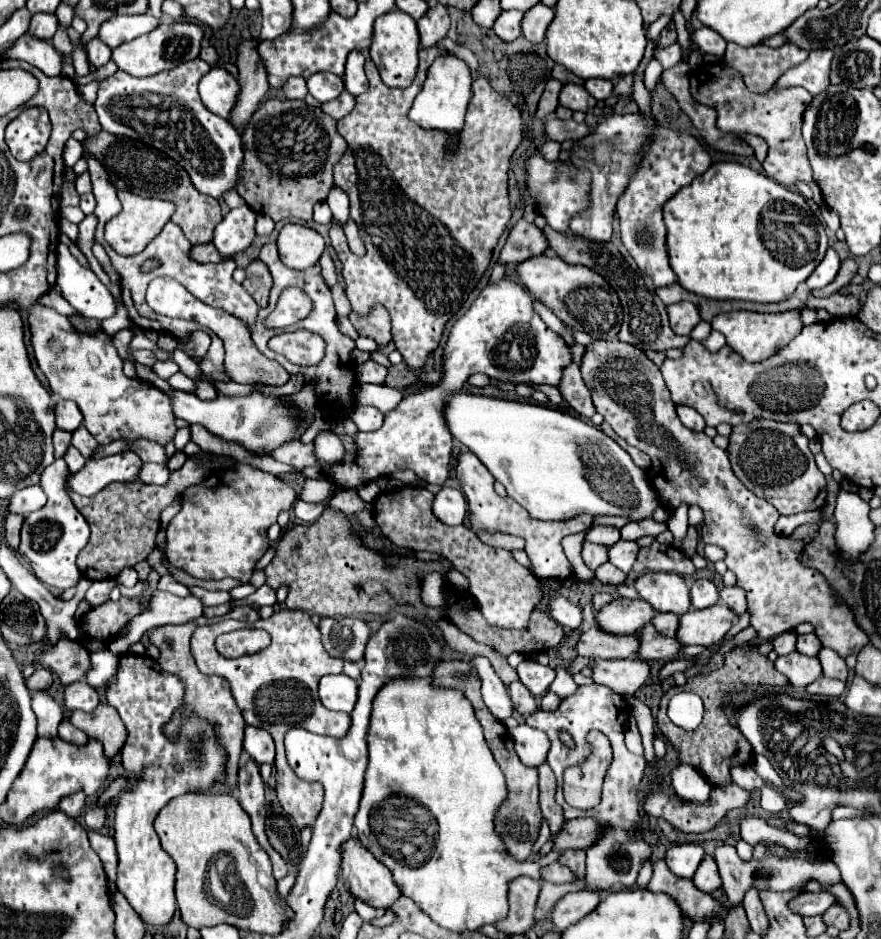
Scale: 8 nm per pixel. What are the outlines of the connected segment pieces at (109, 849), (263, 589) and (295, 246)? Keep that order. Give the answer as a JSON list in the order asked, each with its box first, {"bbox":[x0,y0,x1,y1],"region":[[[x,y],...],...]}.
[{"bbox":[86,830,118,880],"region":[[[86,830],[88,832],[88,840],[90,840],[90,846],[94,848],[94,852],[100,856],[102,864],[104,864],[104,870],[106,870],[106,876],[110,880],[116,878],[116,864],[118,864],[118,858],[116,858],[116,844],[110,836],[104,836],[100,832],[94,832],[94,830]]]},{"bbox":[233,586,276,607],"region":[[[260,586],[254,594],[250,594],[250,596],[246,596],[246,598],[242,598],[241,600],[234,600],[233,607],[248,605],[250,604],[258,604],[258,606],[274,606],[276,604],[276,592],[270,588],[270,586]]]},{"bbox":[276,224,324,270],"region":[[[284,224],[276,244],[282,264],[296,270],[318,264],[318,258],[324,252],[324,238],[316,230],[300,224]]]}]

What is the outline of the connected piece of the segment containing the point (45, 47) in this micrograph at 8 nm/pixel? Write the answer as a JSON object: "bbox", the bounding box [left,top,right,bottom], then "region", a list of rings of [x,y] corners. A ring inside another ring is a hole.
{"bbox":[4,34,62,76],"region":[[[28,34],[22,36],[4,56],[32,62],[36,68],[40,68],[48,76],[60,74],[60,68],[62,68],[62,58],[54,50],[54,46],[44,40],[34,40]]]}

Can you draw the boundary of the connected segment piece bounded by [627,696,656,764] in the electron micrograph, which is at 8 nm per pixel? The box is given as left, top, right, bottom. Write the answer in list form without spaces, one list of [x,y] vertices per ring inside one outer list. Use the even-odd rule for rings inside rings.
[[[635,696],[627,699],[627,701],[630,706],[631,716],[636,720],[638,729],[640,730],[644,747],[644,758],[646,758],[648,764],[652,764],[652,762],[656,760],[653,747],[655,727],[654,717],[650,708]]]

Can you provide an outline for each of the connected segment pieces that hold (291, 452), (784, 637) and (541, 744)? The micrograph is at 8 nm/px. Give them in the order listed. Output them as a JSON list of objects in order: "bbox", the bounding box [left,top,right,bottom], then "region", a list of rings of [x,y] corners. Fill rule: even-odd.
[{"bbox":[272,440,320,468],"region":[[[300,440],[284,444],[282,448],[272,450],[272,458],[284,462],[284,464],[292,464],[296,468],[304,468],[304,466],[320,466],[312,454],[312,444],[302,444]]]},{"bbox":[772,632,796,656],"region":[[[784,632],[784,634],[778,634],[776,638],[772,638],[772,648],[778,656],[786,656],[790,652],[794,652],[796,644],[796,632]]]},{"bbox":[509,724,550,766],"region":[[[519,724],[509,732],[516,752],[526,766],[538,766],[546,760],[550,742],[544,732],[538,732],[526,724]]]}]

